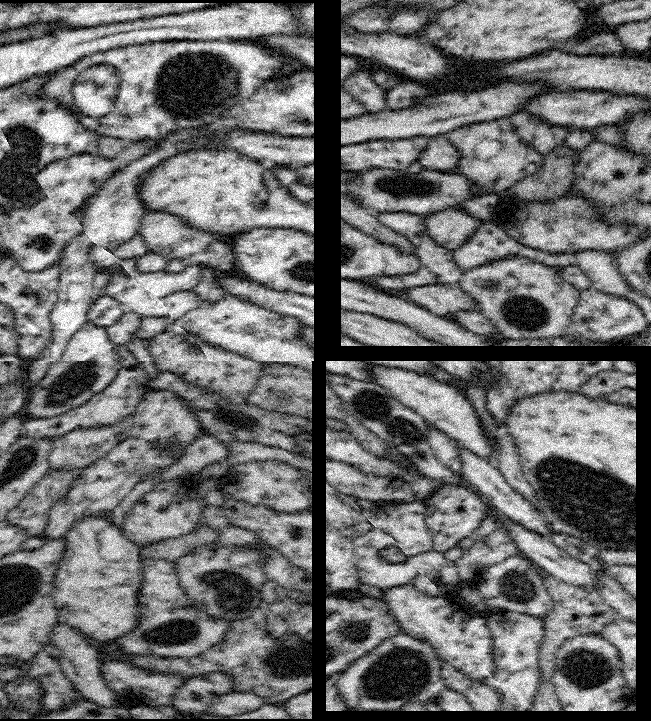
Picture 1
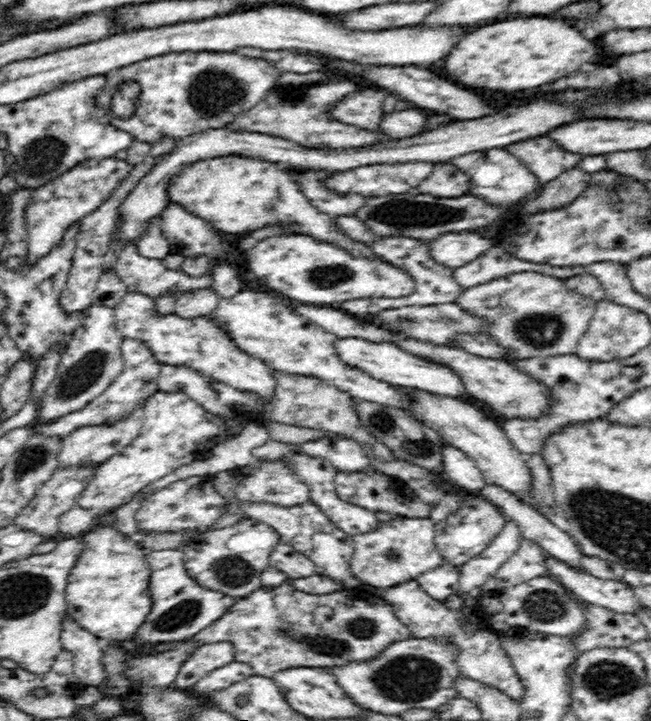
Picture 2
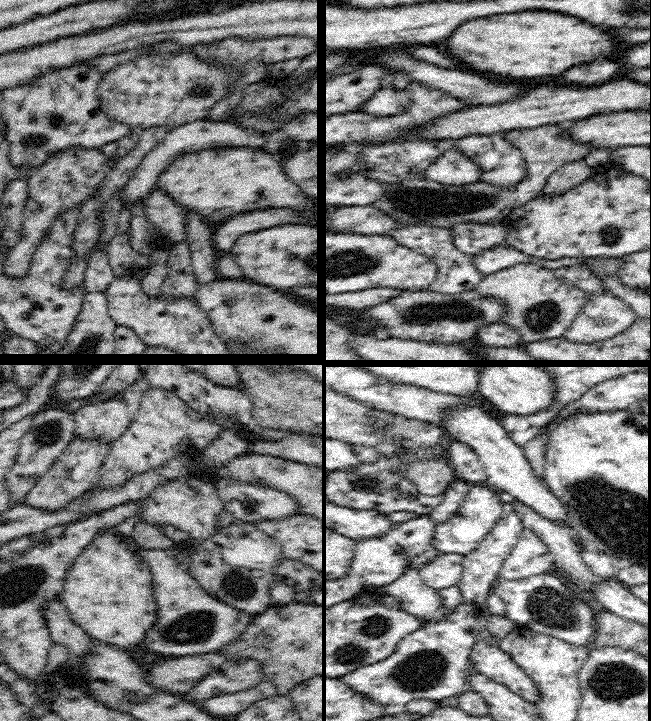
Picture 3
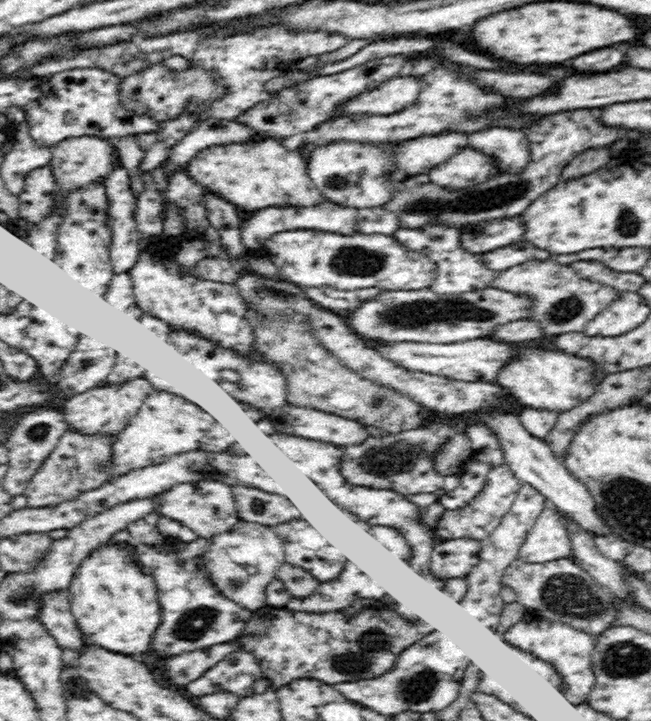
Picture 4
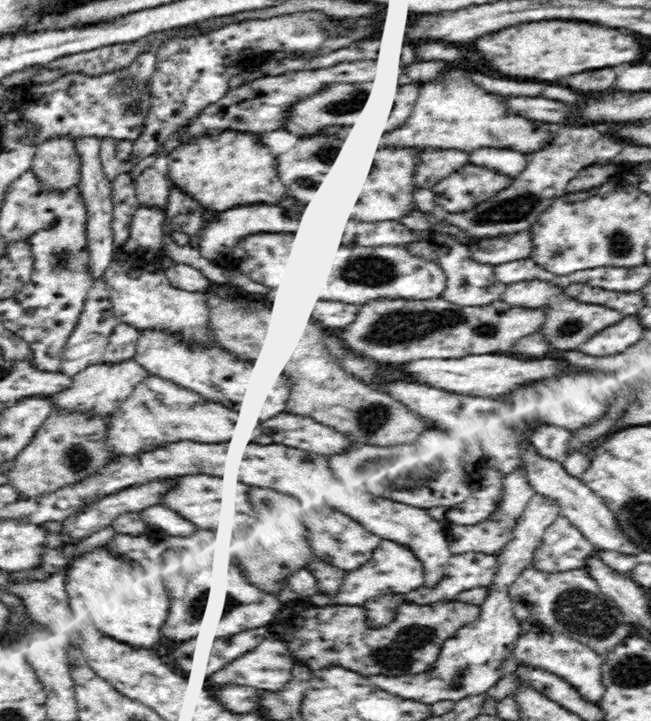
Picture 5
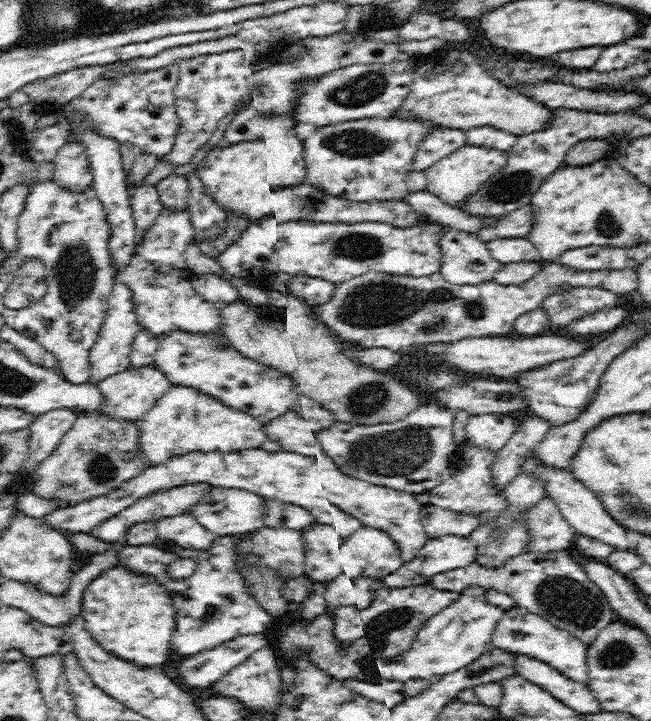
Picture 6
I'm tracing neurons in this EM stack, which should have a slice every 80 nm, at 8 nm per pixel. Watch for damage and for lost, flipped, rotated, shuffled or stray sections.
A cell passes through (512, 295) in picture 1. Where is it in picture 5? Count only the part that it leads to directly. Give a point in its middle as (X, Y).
(569, 323)

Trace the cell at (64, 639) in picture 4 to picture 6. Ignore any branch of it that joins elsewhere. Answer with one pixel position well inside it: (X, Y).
(53, 611)

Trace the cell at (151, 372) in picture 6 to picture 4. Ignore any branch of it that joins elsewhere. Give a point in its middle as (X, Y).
(106, 409)

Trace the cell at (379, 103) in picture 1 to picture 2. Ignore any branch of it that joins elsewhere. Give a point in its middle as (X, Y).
(363, 110)

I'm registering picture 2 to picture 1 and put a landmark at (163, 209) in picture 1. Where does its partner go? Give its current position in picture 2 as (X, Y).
(182, 213)

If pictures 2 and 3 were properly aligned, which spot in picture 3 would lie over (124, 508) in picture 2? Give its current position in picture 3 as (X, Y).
(124, 500)

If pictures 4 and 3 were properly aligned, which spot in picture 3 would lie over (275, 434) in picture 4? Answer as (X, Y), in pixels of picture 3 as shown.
(250, 449)

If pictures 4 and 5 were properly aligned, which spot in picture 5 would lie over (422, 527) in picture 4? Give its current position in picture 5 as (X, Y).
(433, 543)

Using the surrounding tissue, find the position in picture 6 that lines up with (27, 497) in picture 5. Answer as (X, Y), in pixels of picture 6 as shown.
(49, 512)

